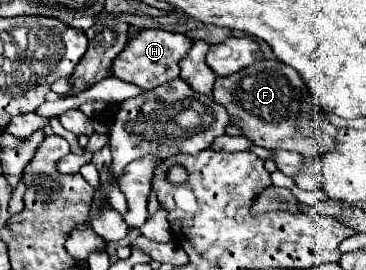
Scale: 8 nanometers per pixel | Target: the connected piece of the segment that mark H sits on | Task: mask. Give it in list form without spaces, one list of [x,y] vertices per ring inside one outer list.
[[[142,29],[136,37],[128,41],[124,51],[114,59],[112,65],[112,77],[118,77],[126,83],[132,83],[144,91],[154,89],[162,83],[168,83],[180,75],[178,61],[186,55],[186,51],[192,47],[190,39],[182,33],[170,33],[164,29]]]

